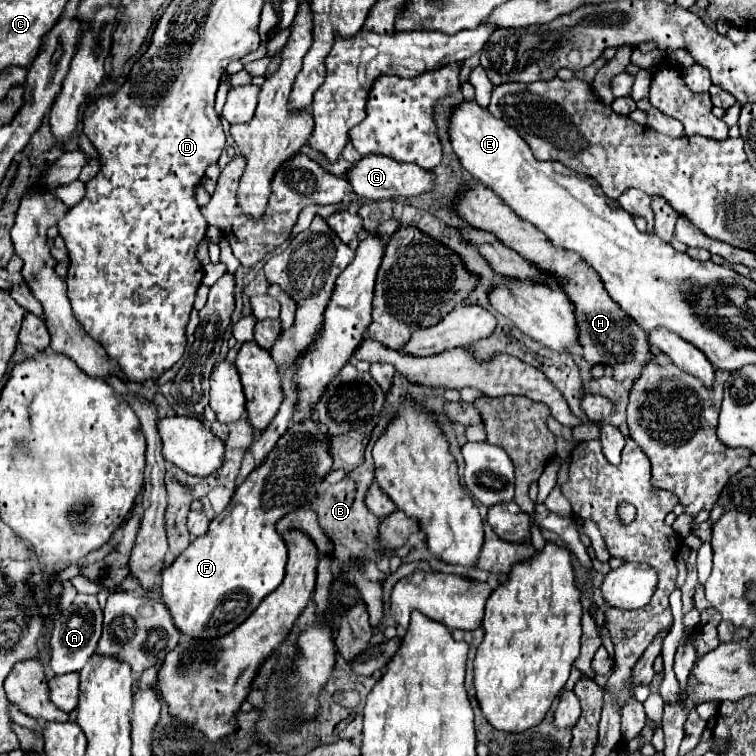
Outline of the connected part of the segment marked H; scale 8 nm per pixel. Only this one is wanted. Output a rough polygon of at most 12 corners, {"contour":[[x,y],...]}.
{"contour":[[486,184],[458,186],[448,208],[494,234],[574,304],[590,364],[636,380],[648,334],[594,268],[520,220]]}

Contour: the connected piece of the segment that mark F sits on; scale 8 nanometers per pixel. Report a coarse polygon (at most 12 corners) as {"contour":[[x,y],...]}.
{"contour":[[304,420],[162,572],[182,636],[216,640],[280,586],[276,522],[332,468]]}

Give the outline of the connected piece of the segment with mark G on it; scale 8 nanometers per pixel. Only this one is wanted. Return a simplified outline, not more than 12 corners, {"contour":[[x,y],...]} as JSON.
{"contour":[[380,154],[346,172],[366,200],[418,196],[434,184],[430,170]]}

